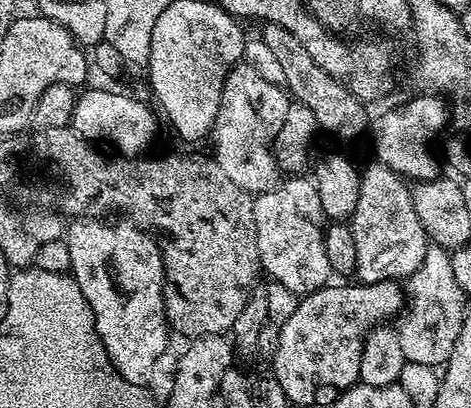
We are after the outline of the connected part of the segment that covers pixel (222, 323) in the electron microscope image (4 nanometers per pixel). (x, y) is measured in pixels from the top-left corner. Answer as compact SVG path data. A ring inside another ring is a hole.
M48 127L31 132L31 134L26 149L36 160L46 161L47 167L50 168L50 173L54 178L46 185L46 197L55 205L51 206L59 214L70 219L82 219L87 215L94 219L102 219L105 218L105 213L123 213L126 216L123 218L129 219L138 228L145 229L160 238L162 266L166 268L166 284L162 287L164 307L166 308L166 323L177 336L179 333L180 336L186 337L185 339L193 339L204 335L226 335L233 330L236 319L240 316L240 311L244 311L250 293L259 284L258 277L260 278L258 248L256 247L254 197L241 190L240 187L236 187L236 184L228 179L227 172L217 164L213 156L201 157L198 153L170 153L167 157L154 158L150 158L150 155L113 155L114 157L109 157L108 154L101 153L98 150L101 148L97 144L87 141L85 137L75 133L73 128L70 127Z

